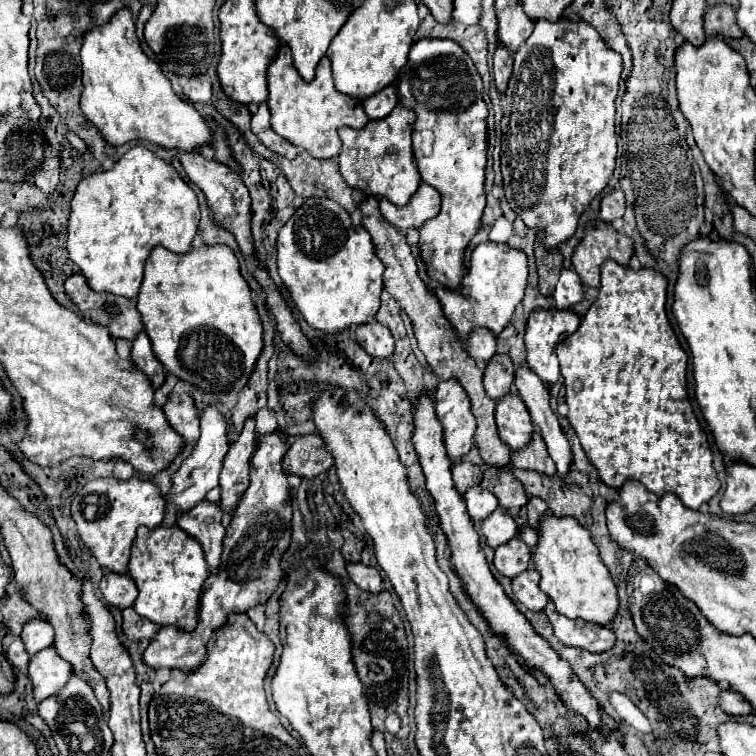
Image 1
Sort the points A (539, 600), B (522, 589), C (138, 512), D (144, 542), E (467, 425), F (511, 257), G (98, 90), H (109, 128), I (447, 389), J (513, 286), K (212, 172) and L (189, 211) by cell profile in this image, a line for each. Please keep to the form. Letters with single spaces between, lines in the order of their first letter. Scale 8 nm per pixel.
A B
C
D
E I
F J
G H
K
L

